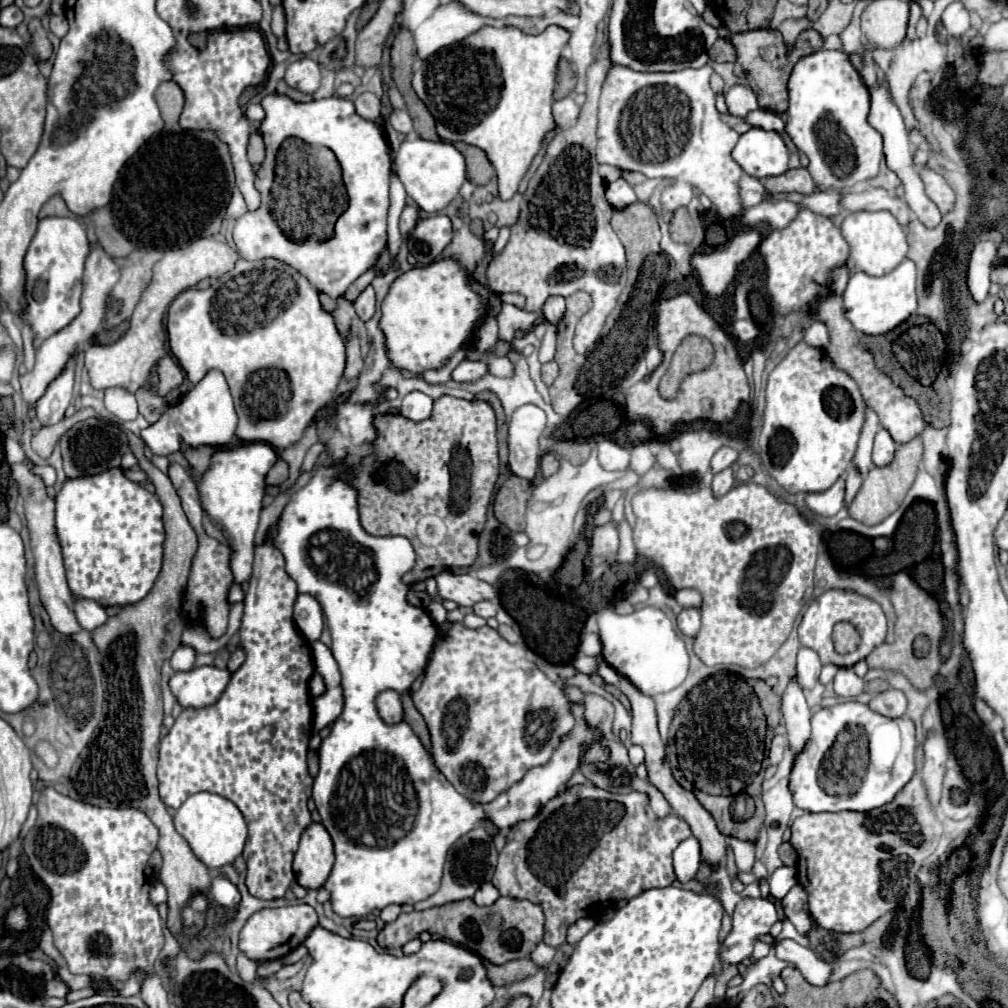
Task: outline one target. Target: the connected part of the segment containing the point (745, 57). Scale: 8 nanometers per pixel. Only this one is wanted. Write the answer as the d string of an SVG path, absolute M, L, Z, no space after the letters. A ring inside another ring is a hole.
M719 27L719 35L721 37L729 37L731 43L737 49L737 67L735 67L735 75L737 77L747 77L751 89L757 95L759 107L773 111L773 113L785 113L787 111L787 81L791 77L791 71L795 67L795 63L805 57L811 55L815 51L819 51L823 47L823 37L815 31L815 29L805 29L799 33L795 45L785 45L783 37L779 31L775 29L757 29L757 31L745 31L745 33L737 33L731 35L725 27Z

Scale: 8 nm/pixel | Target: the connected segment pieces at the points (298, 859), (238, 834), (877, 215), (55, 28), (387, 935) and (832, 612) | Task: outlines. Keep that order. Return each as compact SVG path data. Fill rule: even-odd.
M311 823L293 859L293 873L305 889L321 889L333 867L333 841L321 823Z
M207 791L191 795L177 809L173 821L175 821L175 829L185 837L185 841L189 843L189 847L193 849L197 859L201 863L205 863L211 871L219 869L227 863L233 863L245 847L247 823L243 819L241 811L237 809L237 805L231 803L229 799L221 797L221 795L207 793Z
M857 211L843 219L841 235L849 243L849 259L847 267L863 271L867 275L885 275L893 271L907 255L907 237L903 227L889 211Z
M53 15L51 21L49 21L49 31L57 37L63 37L67 31L69 31L69 23L67 23L67 17L65 15Z
M499 897L489 907L479 907L473 899L463 899L441 907L431 907L427 911L401 913L397 921L385 925L377 941L385 949L397 949L423 931L429 931L431 935L441 935L443 939L453 941L495 965L503 965L513 959L529 957L529 953L543 939L543 911L531 901L515 901L509 897Z
M831 589L831 591L825 591L823 595L819 595L805 611L799 627L797 627L797 633L799 633L799 641L803 647L809 647L813 651L819 653L819 659L823 665L827 663L833 663L837 667L853 667L857 661L865 659L875 647L879 647L883 641L885 641L885 635L887 635L887 619L885 619L885 613L883 609L863 597L863 595L857 595L853 591L841 591L841 589ZM839 621L847 621L851 623L859 635L861 635L861 645L853 651L853 653L847 653L847 655L839 655L833 647L833 639L831 639L831 633L833 633L833 625L839 623Z

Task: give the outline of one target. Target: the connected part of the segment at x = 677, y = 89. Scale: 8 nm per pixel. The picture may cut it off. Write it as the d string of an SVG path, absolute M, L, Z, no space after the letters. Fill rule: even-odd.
M709 65L701 69L683 69L675 72L637 72L629 67L611 67L603 93L599 99L599 127L597 127L597 161L619 167L623 171L639 171L645 177L659 179L683 179L705 193L717 207L723 219L739 219L743 227L755 227L767 223L771 229L783 229L797 217L797 205L791 201L761 201L755 207L743 207L739 203L739 179L743 169L731 157L739 133L721 121L715 107L715 93L711 91L709 77L713 69Z

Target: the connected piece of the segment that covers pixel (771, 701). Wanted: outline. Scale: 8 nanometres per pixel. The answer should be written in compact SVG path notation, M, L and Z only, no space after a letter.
M749 679L749 683L761 701L761 707L763 707L765 719L767 719L767 727L775 729L781 721L781 697L761 679Z

